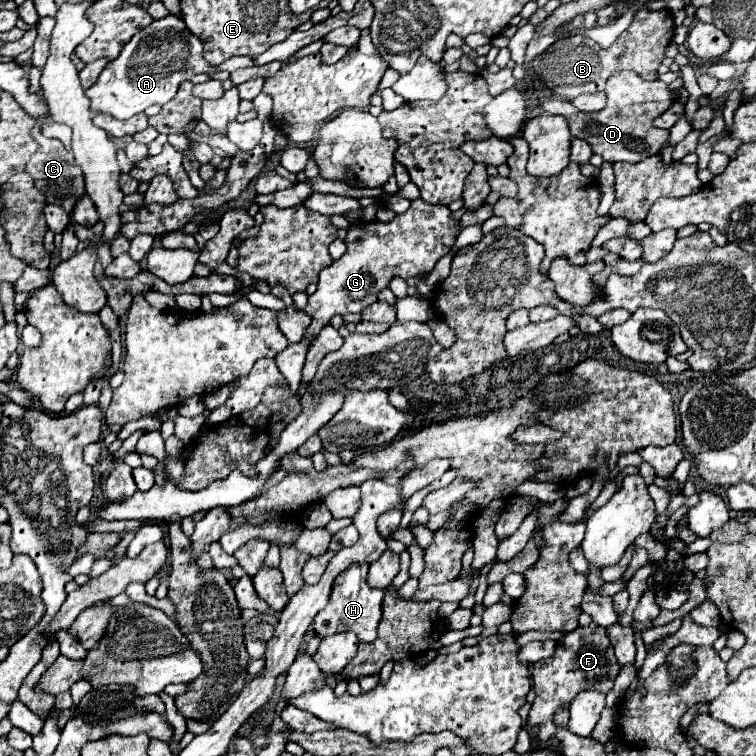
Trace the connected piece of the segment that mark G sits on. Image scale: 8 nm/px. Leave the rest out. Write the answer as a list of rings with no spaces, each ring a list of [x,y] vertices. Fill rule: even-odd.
[[[423,199],[411,201],[411,207],[391,223],[375,221],[367,231],[349,231],[345,237],[345,255],[321,271],[317,291],[309,295],[307,307],[303,309],[313,319],[303,339],[313,343],[319,331],[327,327],[335,315],[361,313],[377,301],[377,293],[385,289],[393,277],[407,279],[429,273],[435,263],[449,253],[457,233],[459,223],[451,219],[451,211],[445,205],[429,205]]]

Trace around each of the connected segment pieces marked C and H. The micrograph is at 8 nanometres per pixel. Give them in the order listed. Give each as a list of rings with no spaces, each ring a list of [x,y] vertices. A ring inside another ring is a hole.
[[[47,115],[43,119],[39,119],[35,123],[35,127],[31,129],[33,139],[37,141],[39,149],[37,153],[29,159],[29,163],[25,165],[25,171],[33,177],[33,183],[39,191],[43,191],[47,205],[61,205],[65,211],[73,211],[75,205],[79,203],[81,197],[85,197],[85,179],[83,179],[83,171],[81,167],[75,165],[73,155],[63,147],[63,143],[59,139],[47,139],[41,133],[41,125],[43,121],[47,121]]]
[[[351,565],[333,581],[329,603],[313,619],[313,631],[321,639],[345,631],[357,633],[359,641],[363,643],[371,643],[377,639],[377,625],[381,621],[381,601],[385,597],[385,591],[371,589],[367,585],[367,569],[369,565]]]

